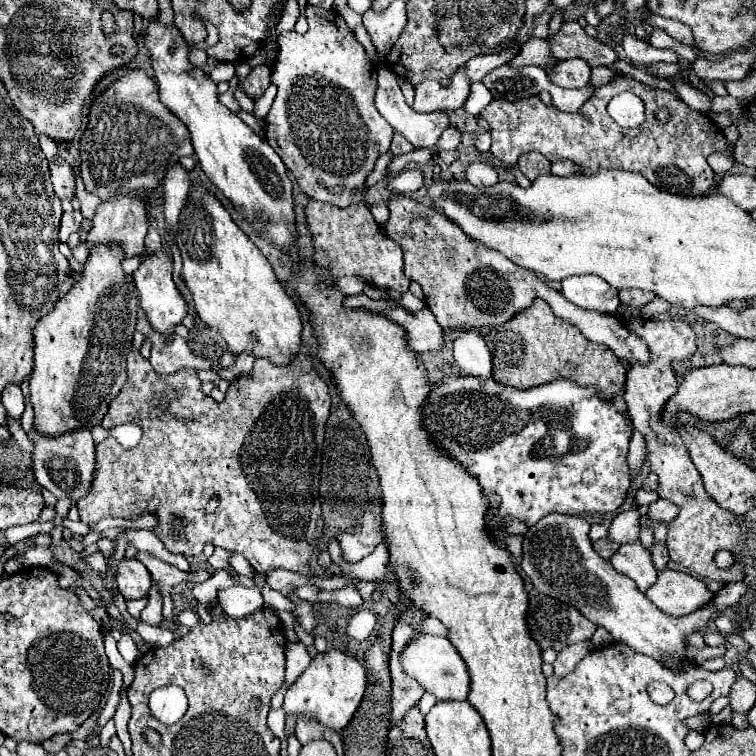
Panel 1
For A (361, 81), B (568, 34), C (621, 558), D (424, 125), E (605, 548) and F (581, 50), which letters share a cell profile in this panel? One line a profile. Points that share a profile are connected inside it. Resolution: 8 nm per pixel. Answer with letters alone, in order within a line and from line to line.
A
B F
C
D
E

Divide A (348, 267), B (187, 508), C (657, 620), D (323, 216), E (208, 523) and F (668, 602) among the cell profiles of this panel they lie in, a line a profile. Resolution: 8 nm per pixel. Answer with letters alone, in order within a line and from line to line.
A D
B E
C
F

